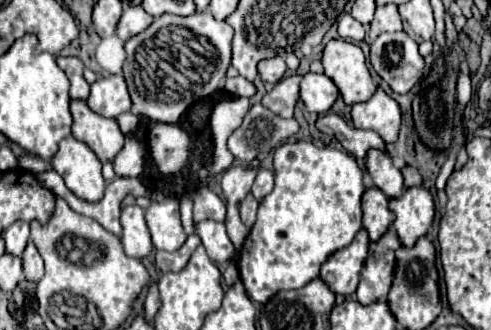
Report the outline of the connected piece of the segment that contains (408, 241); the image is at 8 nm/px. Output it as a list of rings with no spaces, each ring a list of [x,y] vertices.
[[[409,188],[401,194],[401,198],[395,198],[389,202],[389,210],[395,214],[393,228],[397,230],[397,236],[405,248],[415,246],[415,242],[425,236],[433,224],[435,216],[435,206],[433,206],[433,196],[425,188]]]

